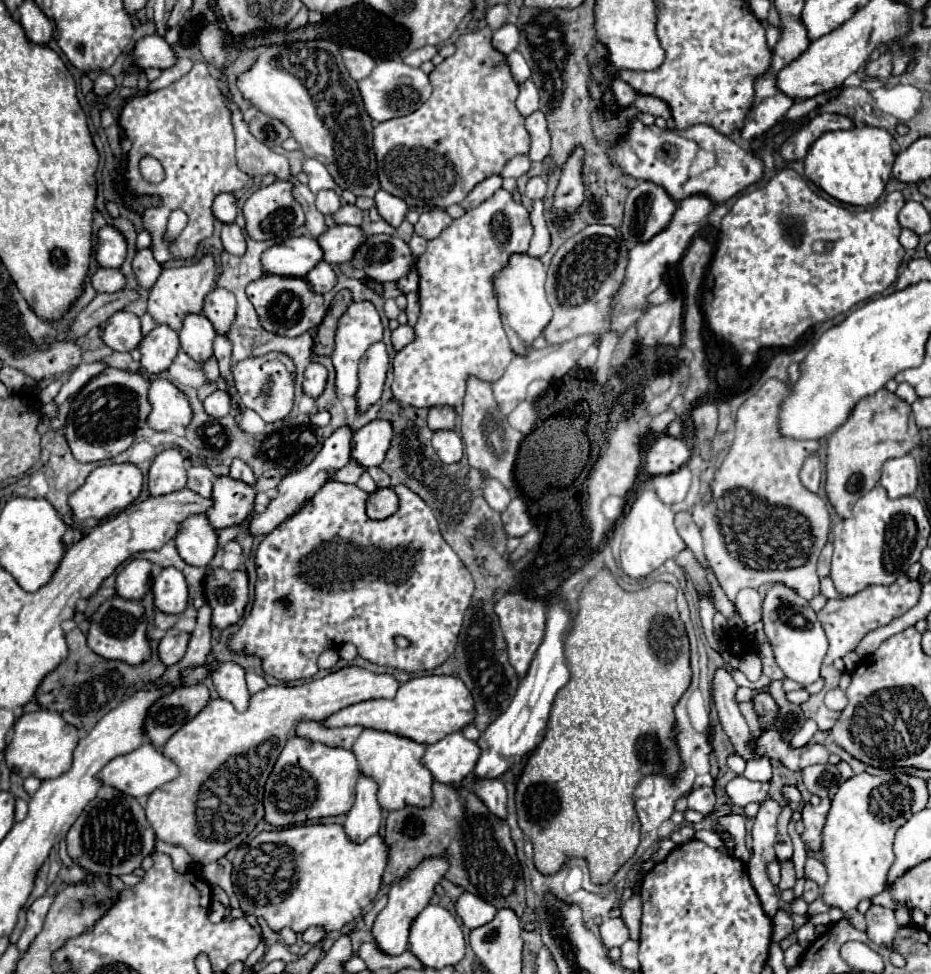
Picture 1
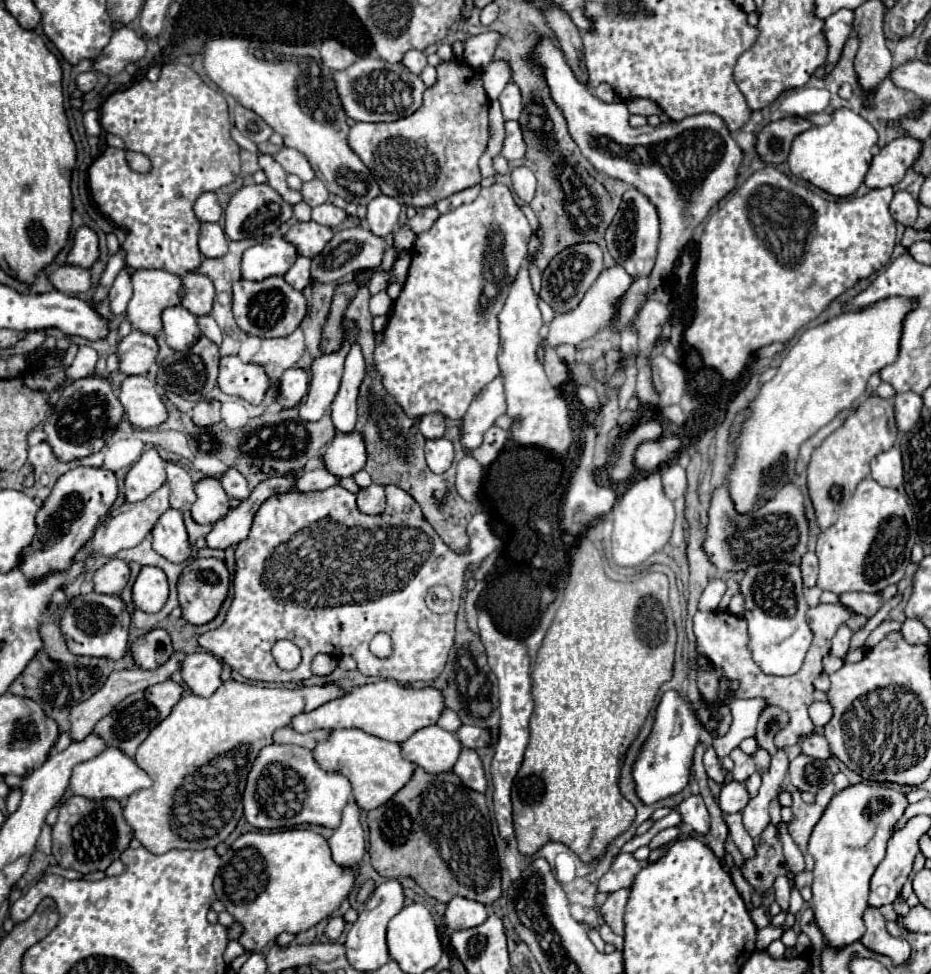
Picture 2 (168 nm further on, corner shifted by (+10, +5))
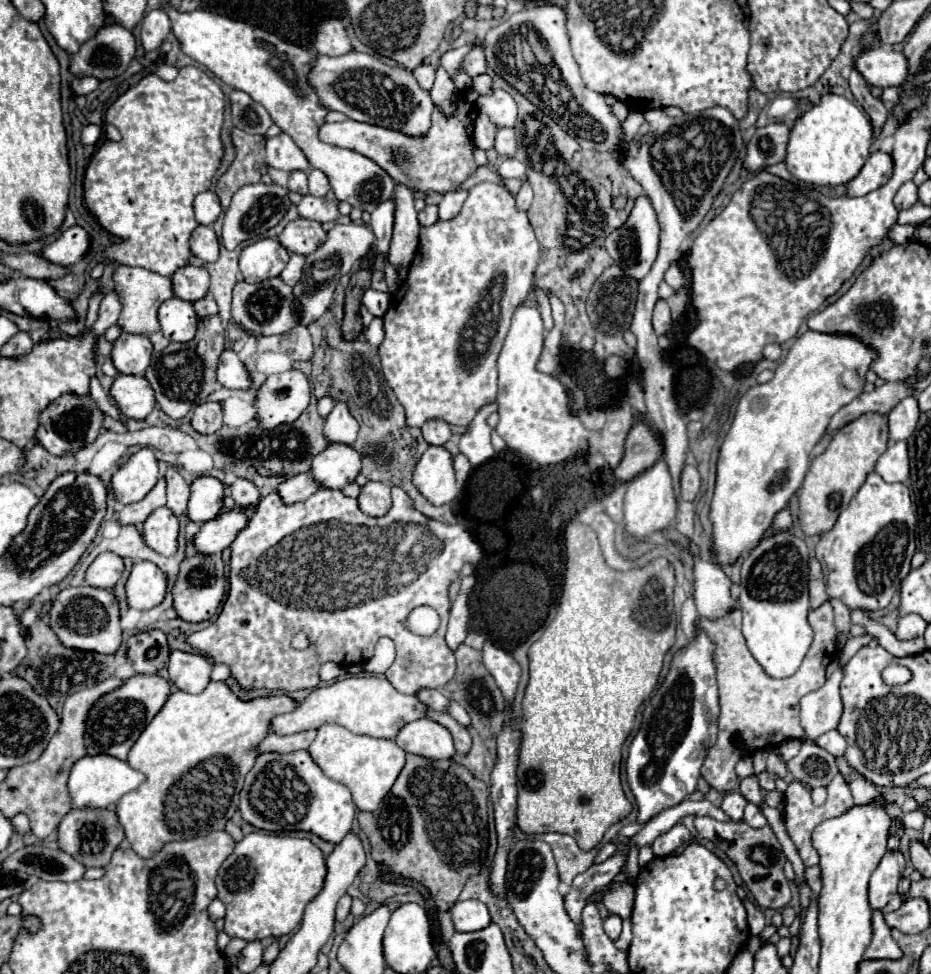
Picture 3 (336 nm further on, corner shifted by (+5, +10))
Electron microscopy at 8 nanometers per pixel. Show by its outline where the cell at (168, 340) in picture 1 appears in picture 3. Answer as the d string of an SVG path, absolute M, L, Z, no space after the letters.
M122 332L112 348L112 362L120 374L138 374L150 366L152 360L152 342L144 334Z

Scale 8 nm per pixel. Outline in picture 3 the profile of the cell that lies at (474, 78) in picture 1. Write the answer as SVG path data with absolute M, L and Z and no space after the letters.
M458 94L454 102L454 112L446 116L438 106L432 112L432 126L424 136L408 136L404 132L396 132L390 128L382 128L376 124L364 124L356 120L344 120L336 124L324 124L320 128L320 138L326 144L342 146L348 150L356 150L358 154L374 160L380 168L384 168L396 184L404 184L418 192L438 192L444 194L448 190L456 190L476 172L474 162L474 140L472 130L478 116L476 104L468 102L466 94Z

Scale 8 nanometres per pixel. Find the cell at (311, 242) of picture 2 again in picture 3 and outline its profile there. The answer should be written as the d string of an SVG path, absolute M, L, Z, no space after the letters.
M298 218L288 222L284 232L278 236L280 244L292 254L312 254L320 244L326 240L326 232L322 230L322 224L316 220Z

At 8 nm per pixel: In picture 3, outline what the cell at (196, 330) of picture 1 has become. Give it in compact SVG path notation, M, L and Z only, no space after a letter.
M180 298L166 300L158 308L158 320L162 334L172 342L190 342L196 334L198 316L194 312L194 306Z

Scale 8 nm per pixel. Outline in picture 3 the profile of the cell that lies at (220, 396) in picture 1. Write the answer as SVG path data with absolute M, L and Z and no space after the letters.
M204 402L196 406L192 428L200 434L214 434L222 426L222 406L218 402Z

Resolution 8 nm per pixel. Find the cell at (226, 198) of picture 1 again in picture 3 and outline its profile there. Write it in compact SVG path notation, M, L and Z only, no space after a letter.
M206 190L206 192L198 194L194 200L194 212L196 212L196 220L200 224L212 224L222 212L222 206L220 206L216 192Z

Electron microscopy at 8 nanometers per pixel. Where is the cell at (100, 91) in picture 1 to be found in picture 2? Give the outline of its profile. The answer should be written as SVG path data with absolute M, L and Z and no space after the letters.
M89 71L89 73L81 73L79 77L77 77L77 89L81 89L83 93L89 93L93 87L95 87L95 83L97 83L97 77L95 77L95 73L93 71Z

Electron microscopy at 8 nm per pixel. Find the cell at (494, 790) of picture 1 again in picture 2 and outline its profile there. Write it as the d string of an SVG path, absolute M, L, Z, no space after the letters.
M467 747L461 749L461 755L453 767L453 773L473 791L485 793L485 789L487 789L485 771L483 771L483 765L479 761L479 755L473 749L467 749Z

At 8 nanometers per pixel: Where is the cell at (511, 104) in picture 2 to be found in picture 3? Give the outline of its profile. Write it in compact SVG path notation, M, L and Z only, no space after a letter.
M494 90L492 96L480 96L476 100L480 112L488 114L490 120L498 126L514 126L516 122L516 114L518 114L518 106L514 102L514 98L506 92L506 90Z

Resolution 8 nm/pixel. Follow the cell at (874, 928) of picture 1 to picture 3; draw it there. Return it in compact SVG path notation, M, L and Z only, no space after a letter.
M882 910L872 912L872 928L874 928L874 936L864 952L864 958L900 958L902 950L898 942L890 936L890 928L884 922Z

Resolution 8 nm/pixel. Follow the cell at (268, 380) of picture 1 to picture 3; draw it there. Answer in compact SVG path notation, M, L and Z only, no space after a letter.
M224 350L218 364L218 382L226 388L248 390L252 386L250 372L234 350Z

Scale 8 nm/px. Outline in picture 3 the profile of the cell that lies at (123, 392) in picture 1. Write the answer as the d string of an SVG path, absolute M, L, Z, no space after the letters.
M64 394L54 400L42 414L40 426L36 432L38 442L54 456L68 456L76 454L80 448L90 446L104 426L104 412L100 410L98 402L92 396L78 396L78 394Z

